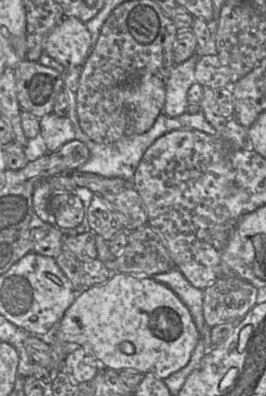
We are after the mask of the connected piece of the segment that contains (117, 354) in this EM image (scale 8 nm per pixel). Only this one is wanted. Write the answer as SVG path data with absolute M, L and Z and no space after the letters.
M118 273L105 283L78 292L58 323L56 339L79 344L107 368L116 371L135 369L144 375L152 373L164 380L187 365L199 341L199 332L190 311L169 287L153 278L141 279L128 273Z

